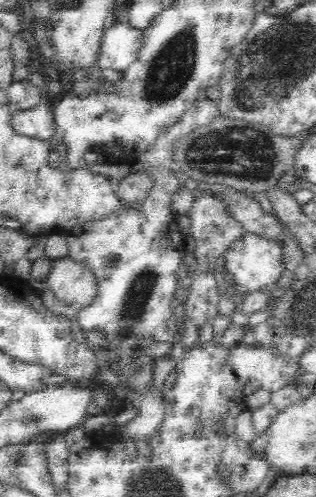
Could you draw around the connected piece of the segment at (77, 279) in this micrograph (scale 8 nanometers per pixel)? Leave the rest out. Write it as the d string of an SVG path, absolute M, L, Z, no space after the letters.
M69 258L53 263L46 283L64 305L82 311L97 298L95 275L84 265Z

